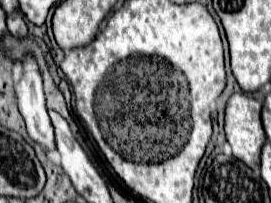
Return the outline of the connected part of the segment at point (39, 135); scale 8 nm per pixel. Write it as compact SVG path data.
M32 57L24 61L24 75L16 83L16 97L18 97L18 109L26 121L28 135L34 143L40 147L54 151L54 127L50 125L48 109L44 103L44 91L42 91L42 75L38 71L38 65Z

